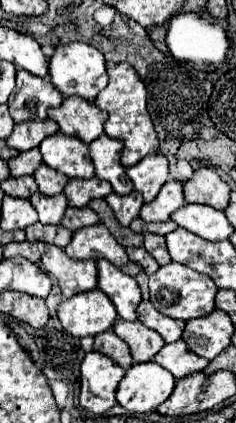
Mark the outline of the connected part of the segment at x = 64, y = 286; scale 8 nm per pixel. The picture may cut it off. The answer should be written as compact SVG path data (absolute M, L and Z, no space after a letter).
M46 245L40 265L46 273L58 279L62 295L66 299L76 293L90 291L98 283L96 261L74 261L64 253L64 249L56 245Z

